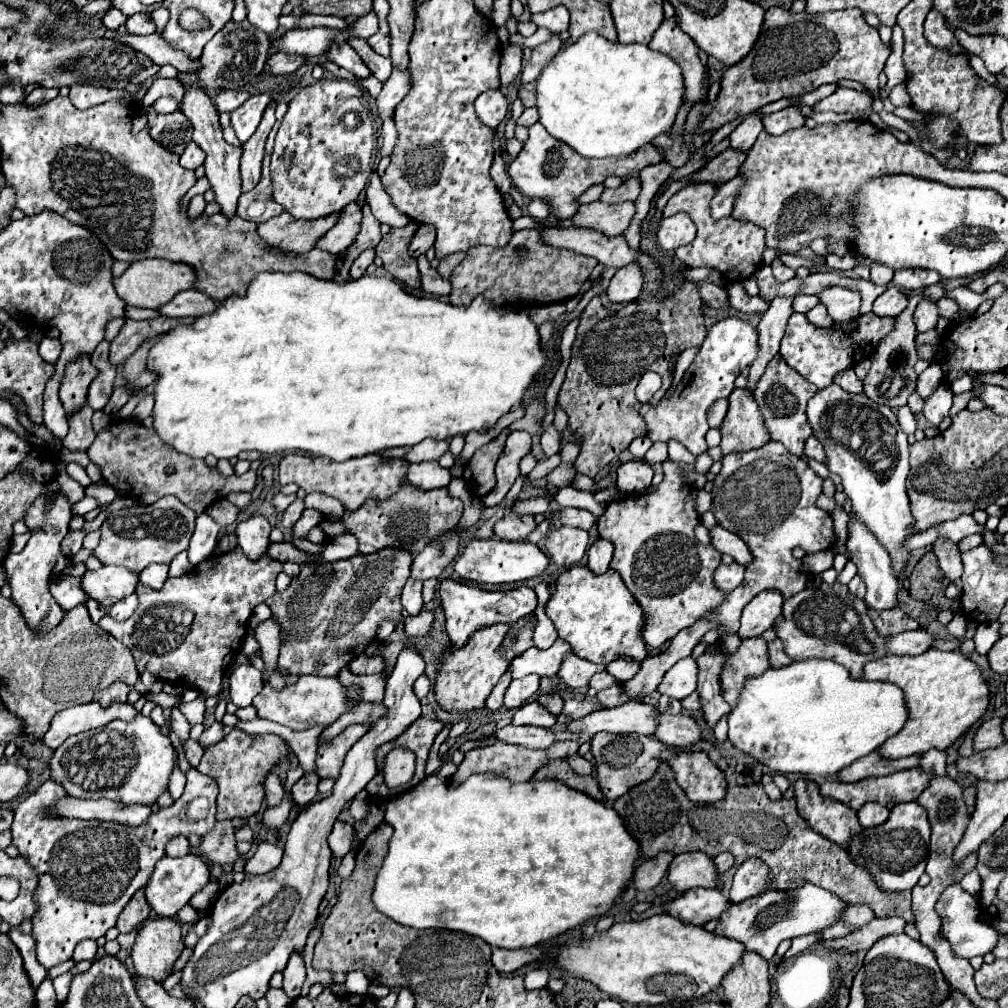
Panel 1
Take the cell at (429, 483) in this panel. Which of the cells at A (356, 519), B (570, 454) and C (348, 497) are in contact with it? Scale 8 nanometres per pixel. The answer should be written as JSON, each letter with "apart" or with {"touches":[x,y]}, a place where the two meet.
{"A":{"touches":[424,490]},"B":"apart","C":{"touches":[407,472]}}

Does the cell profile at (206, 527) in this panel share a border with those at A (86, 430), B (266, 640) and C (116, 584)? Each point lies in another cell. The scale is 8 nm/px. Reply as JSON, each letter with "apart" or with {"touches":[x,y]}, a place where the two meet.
{"A":"apart","B":"apart","C":"apart"}

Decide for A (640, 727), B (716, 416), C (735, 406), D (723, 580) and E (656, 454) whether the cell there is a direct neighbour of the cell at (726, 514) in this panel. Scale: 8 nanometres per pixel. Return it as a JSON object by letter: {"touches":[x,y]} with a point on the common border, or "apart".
{"A":{"touches":[635,699]},"B":"apart","C":{"touches":[748,450]},"D":{"touches":[742,581]},"E":"apart"}

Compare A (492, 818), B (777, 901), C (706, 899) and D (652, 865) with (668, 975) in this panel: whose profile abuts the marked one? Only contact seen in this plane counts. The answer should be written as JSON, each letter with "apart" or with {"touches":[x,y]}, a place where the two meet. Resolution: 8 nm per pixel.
{"A":{"touches":[518,948]},"B":{"touches":[732,938]},"C":{"touches":[684,922]},"D":"apart"}

